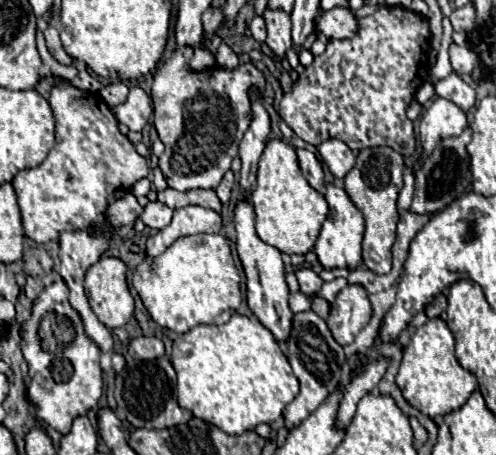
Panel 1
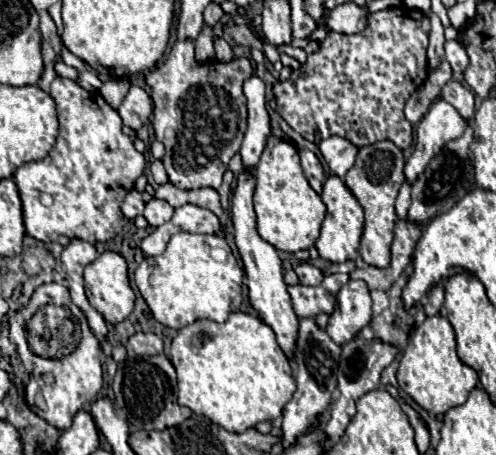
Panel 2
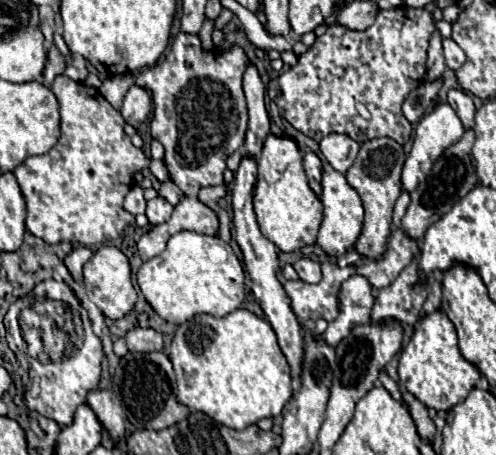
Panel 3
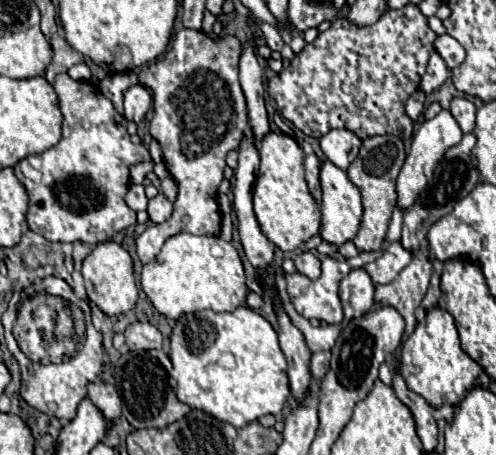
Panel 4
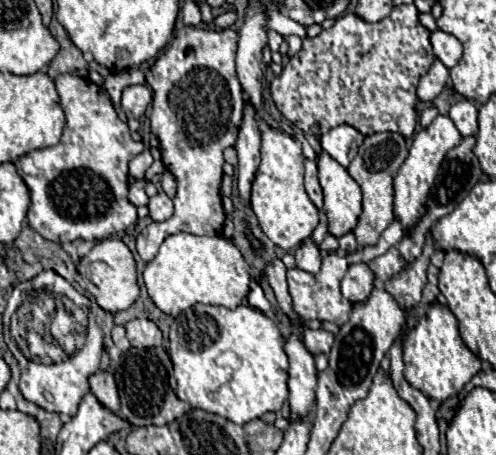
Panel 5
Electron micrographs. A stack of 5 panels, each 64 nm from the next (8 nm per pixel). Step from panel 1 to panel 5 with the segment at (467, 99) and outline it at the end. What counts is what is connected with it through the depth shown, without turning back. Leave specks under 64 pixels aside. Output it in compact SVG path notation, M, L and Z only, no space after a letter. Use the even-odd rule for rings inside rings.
M458 100L450 108L450 118L462 136L474 136L478 132L478 110L468 100Z

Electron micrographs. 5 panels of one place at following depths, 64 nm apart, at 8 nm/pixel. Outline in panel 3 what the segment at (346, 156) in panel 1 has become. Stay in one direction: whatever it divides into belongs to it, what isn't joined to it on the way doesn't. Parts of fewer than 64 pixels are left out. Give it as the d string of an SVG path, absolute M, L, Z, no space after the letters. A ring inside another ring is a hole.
M328 134L326 138L320 140L320 150L326 156L326 160L330 162L330 166L338 172L346 172L352 162L356 160L360 144L356 140L352 140L348 134Z

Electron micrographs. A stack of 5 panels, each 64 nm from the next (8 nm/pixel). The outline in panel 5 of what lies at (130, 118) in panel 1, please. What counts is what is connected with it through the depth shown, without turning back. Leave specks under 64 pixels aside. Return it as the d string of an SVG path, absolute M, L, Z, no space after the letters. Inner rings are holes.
M134 84L122 90L120 106L128 118L140 118L150 102L152 102L152 90L146 84Z

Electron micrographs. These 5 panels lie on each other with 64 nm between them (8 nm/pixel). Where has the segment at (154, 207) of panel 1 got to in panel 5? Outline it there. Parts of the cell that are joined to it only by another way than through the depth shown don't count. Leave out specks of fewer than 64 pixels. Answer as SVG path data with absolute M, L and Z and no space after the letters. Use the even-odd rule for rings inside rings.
M158 190L158 194L150 198L148 208L150 208L150 218L152 218L152 220L156 220L156 222L168 220L168 218L172 216L172 212L174 212L172 200L170 200L162 190Z

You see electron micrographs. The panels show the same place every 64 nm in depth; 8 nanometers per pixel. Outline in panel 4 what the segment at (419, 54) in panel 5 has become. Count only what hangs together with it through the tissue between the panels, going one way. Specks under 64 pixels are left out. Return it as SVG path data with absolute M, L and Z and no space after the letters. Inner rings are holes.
M406 4L400 10L388 10L372 26L356 26L348 18L332 20L326 32L304 46L290 64L268 82L268 94L274 98L280 114L300 128L306 136L322 138L330 128L348 128L360 138L374 134L394 134L400 138L410 138L414 122L406 114L406 100L418 88L410 78L422 78L436 34L430 30L426 16L414 4Z

